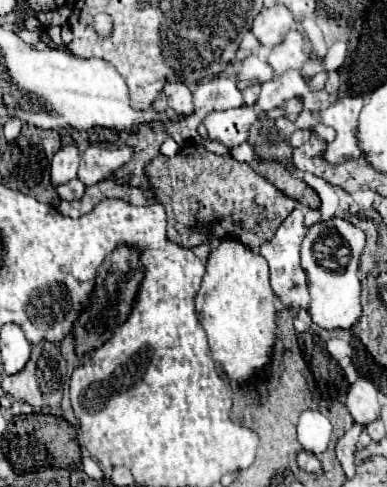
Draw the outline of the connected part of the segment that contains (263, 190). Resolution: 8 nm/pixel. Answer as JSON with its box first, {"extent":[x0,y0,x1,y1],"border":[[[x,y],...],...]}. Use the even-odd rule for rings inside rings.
{"extent":[59,144,297,252],"border":[[[195,144],[183,146],[173,158],[159,154],[147,166],[147,174],[151,180],[151,190],[119,186],[113,180],[107,180],[99,182],[99,186],[89,186],[81,200],[61,200],[59,212],[69,218],[81,218],[105,198],[125,200],[129,204],[143,204],[147,200],[159,198],[159,202],[163,202],[167,210],[167,236],[171,238],[171,242],[193,248],[203,242],[215,242],[225,236],[235,236],[253,252],[257,252],[261,244],[273,238],[275,230],[297,206],[293,198],[285,196],[267,178],[259,176],[251,164],[237,162],[229,156],[217,156]]]}

